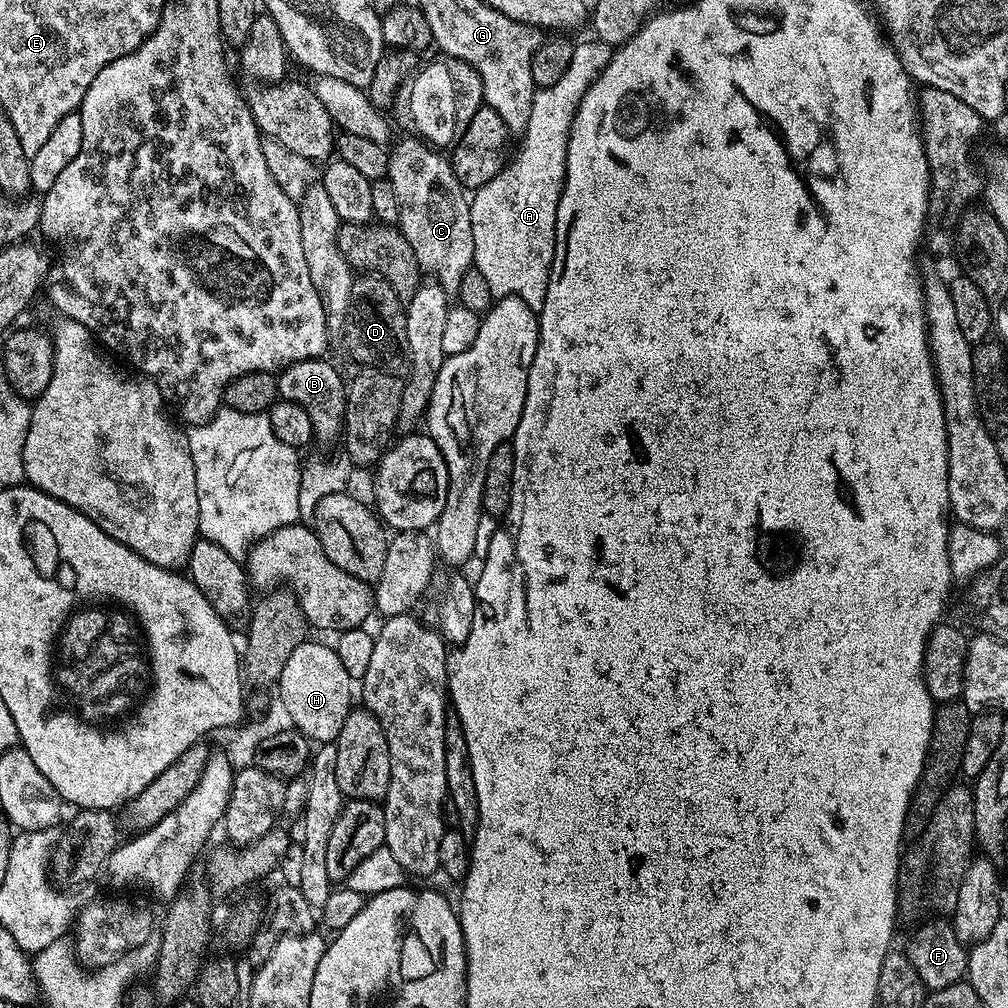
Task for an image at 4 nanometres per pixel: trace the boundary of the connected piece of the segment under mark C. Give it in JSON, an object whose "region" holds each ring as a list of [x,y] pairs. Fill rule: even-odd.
{"region":[[[408,136],[396,145],[391,145],[388,153],[388,173],[386,179],[392,183],[394,198],[398,206],[400,233],[410,242],[410,250],[414,250],[416,260],[421,269],[443,286],[445,292],[456,293],[459,282],[468,268],[473,267],[474,230],[470,222],[470,196],[462,182],[455,177],[451,159],[441,154],[433,145],[423,139]]]}

